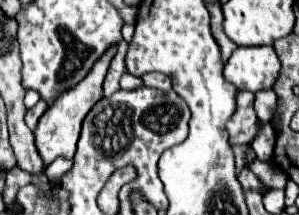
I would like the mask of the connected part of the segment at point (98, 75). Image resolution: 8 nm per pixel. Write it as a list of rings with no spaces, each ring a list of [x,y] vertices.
[[[109,48],[109,52],[105,52],[105,56],[101,56],[101,60],[97,60],[97,64],[93,64],[93,68],[89,70],[89,76],[85,76],[85,80],[81,80],[79,84],[69,88],[63,96],[59,96],[55,100],[55,104],[49,106],[45,110],[45,114],[39,118],[39,124],[33,132],[33,136],[35,136],[37,150],[39,150],[45,164],[51,164],[57,156],[73,158],[75,144],[77,144],[77,138],[81,132],[81,122],[85,120],[89,110],[103,98],[103,80],[105,80],[109,62],[115,52],[117,52],[117,48]]]

